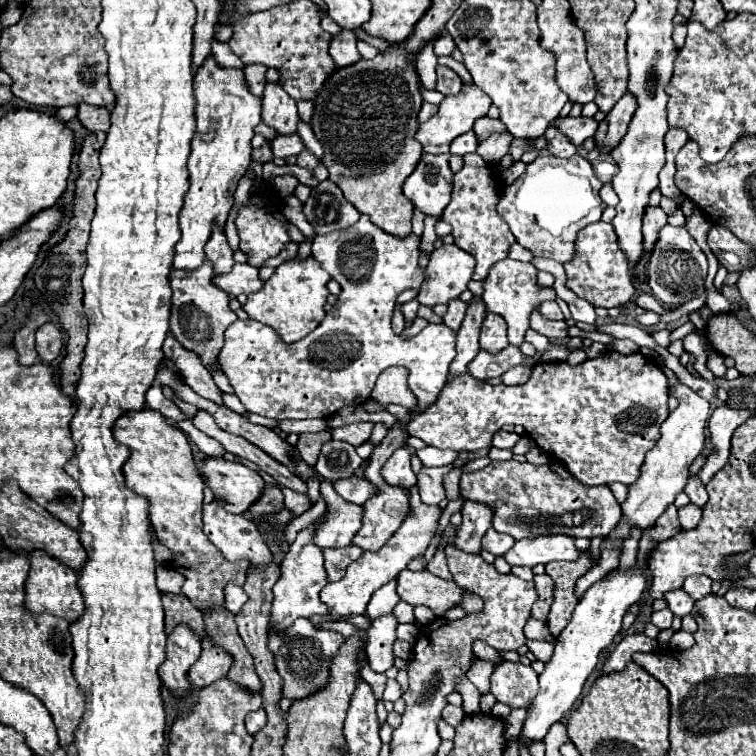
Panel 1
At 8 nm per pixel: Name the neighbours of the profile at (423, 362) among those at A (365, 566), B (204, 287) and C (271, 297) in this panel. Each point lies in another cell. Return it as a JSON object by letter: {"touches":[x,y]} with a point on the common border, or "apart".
{"A":"apart","B":{"touches":[223,342]},"C":{"touches":[281,337]}}

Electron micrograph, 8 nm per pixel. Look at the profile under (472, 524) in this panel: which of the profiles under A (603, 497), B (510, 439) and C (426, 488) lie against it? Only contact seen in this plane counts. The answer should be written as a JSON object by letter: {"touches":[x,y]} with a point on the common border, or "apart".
{"A":{"touches":[486,505]},"B":"apart","C":"apart"}

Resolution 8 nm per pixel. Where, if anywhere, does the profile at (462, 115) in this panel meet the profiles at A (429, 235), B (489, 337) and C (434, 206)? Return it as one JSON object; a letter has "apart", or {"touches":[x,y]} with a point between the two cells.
{"A":"apart","B":"apart","C":{"touches":[435,154]}}

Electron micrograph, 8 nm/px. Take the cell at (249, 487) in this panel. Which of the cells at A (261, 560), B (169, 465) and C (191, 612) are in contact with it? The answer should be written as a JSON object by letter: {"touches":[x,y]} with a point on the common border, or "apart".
{"A":{"touches":[228,511]},"B":{"touches":[200,474]},"C":"apart"}

